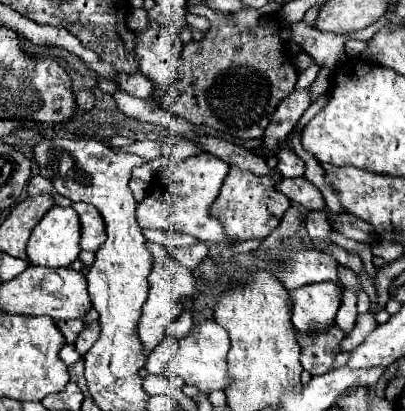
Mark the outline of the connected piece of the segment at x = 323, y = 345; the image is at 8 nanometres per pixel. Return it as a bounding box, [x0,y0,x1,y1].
[296,324,346,376]

